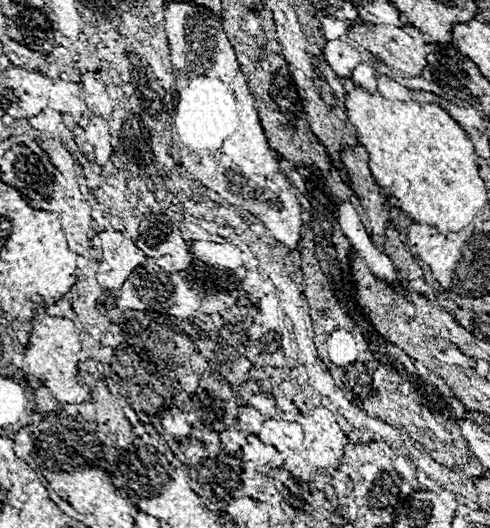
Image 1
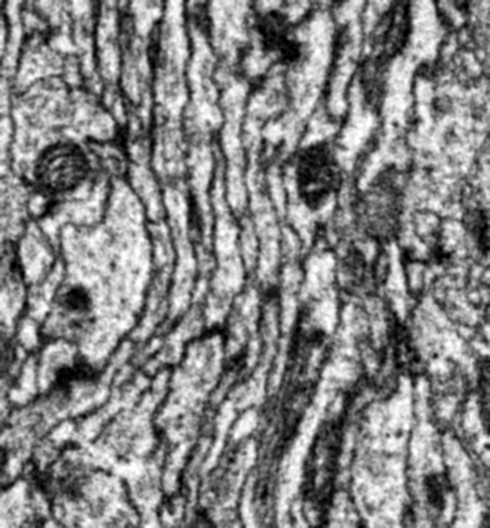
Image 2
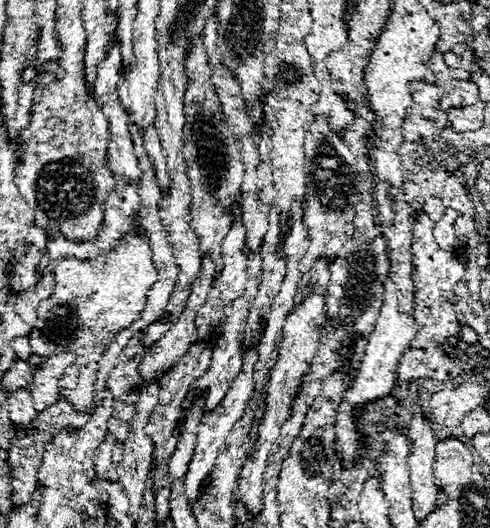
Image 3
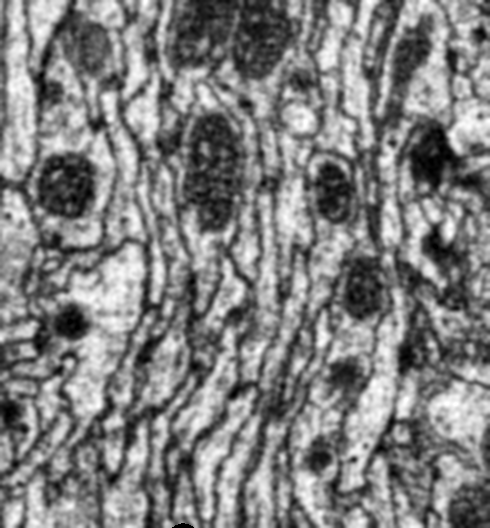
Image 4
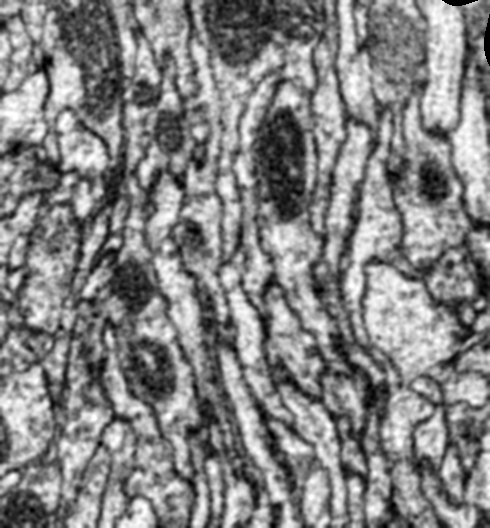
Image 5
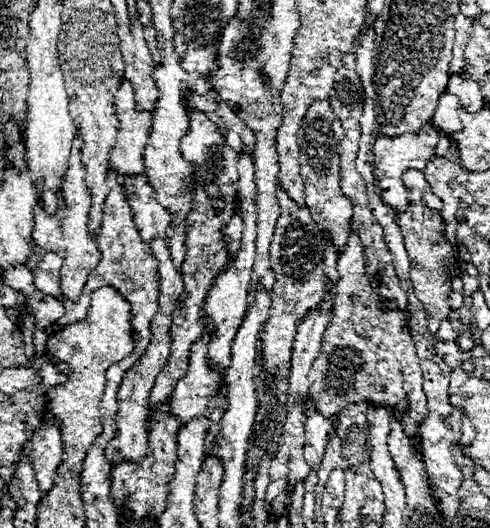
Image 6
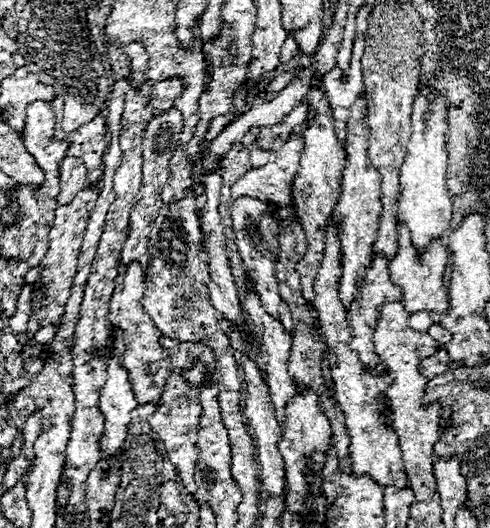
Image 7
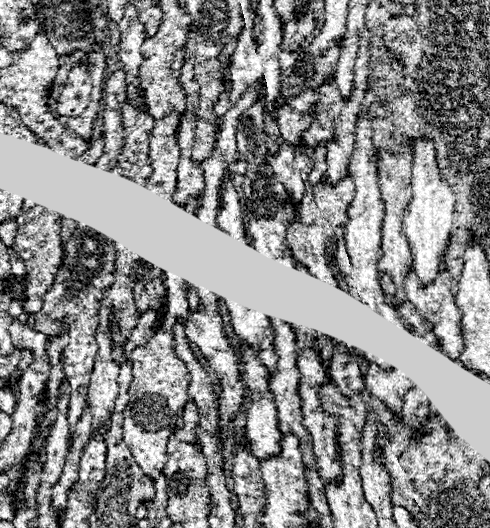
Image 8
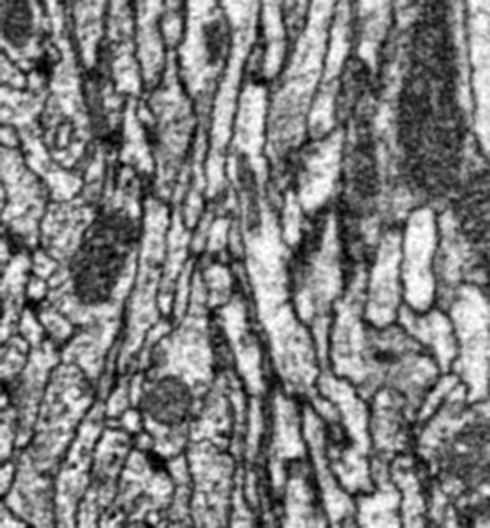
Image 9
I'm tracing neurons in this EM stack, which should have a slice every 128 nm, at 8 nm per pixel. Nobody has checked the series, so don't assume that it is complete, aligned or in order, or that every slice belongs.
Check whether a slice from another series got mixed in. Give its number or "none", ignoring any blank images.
1

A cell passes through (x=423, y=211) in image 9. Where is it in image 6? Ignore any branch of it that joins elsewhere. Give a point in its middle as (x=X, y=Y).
(x=50, y=131)

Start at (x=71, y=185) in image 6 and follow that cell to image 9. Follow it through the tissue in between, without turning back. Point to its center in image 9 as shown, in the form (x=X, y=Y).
(x=433, y=329)

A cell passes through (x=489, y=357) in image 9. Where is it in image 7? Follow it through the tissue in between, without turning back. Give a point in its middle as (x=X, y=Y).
(x=472, y=277)

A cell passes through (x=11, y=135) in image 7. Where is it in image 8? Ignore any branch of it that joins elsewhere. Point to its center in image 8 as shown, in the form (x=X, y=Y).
(x=2, y=201)

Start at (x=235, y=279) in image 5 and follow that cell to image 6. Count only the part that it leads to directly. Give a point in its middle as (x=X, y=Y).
(x=240, y=384)

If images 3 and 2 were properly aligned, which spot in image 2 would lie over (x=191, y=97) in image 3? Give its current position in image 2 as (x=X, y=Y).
(x=189, y=100)

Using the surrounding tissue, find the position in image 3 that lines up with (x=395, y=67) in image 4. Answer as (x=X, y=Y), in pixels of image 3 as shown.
(x=386, y=67)

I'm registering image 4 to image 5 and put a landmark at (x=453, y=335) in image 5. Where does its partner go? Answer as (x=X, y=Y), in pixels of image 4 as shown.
(x=58, y=335)

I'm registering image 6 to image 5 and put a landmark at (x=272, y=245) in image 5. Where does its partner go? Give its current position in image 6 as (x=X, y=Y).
(x=224, y=245)

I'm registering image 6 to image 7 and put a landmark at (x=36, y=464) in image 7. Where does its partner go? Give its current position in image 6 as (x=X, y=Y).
(x=457, y=462)

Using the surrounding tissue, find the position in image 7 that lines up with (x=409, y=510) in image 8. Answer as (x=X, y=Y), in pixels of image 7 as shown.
(x=449, y=474)

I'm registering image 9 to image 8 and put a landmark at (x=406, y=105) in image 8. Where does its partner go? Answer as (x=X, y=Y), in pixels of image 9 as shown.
(x=394, y=110)

